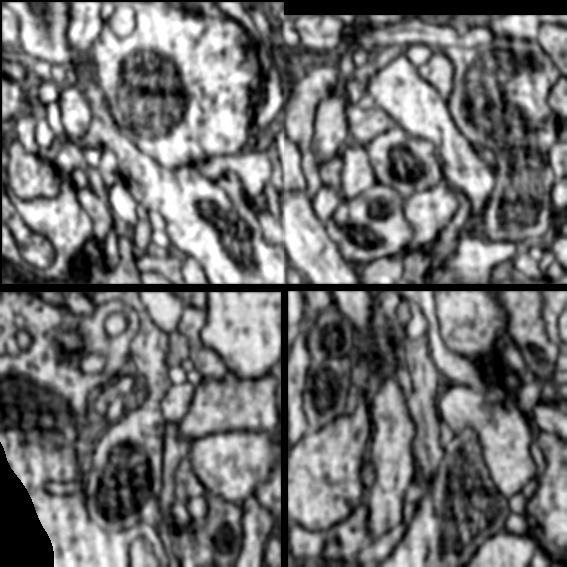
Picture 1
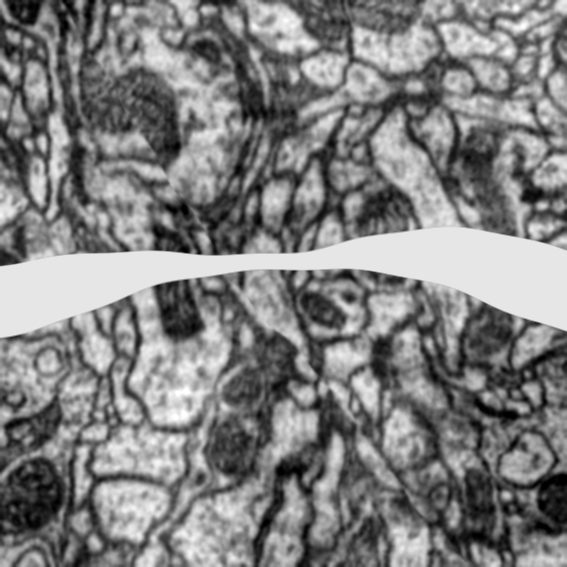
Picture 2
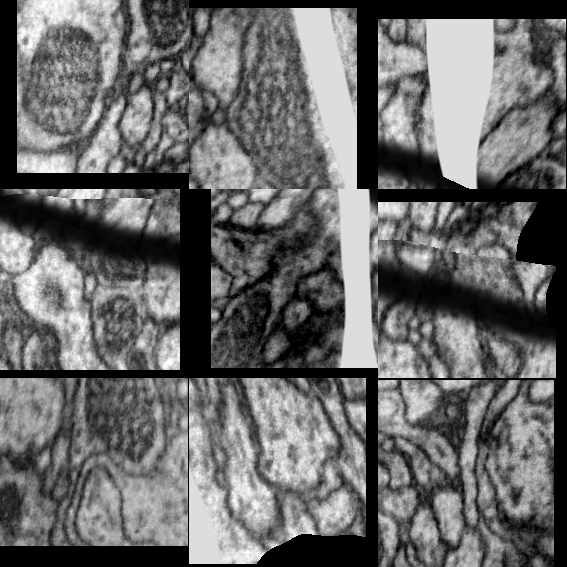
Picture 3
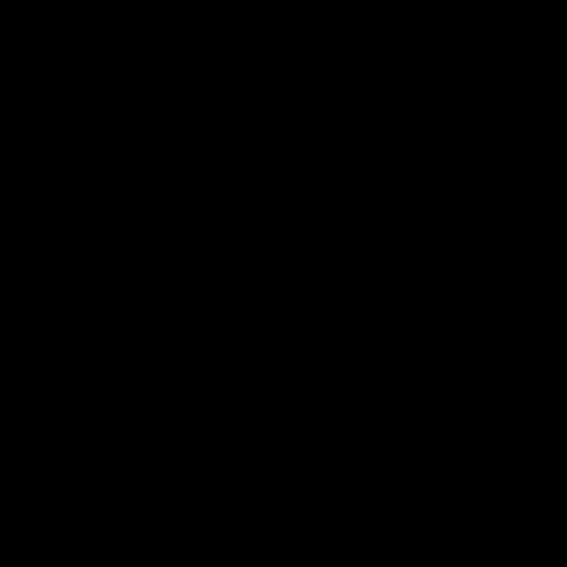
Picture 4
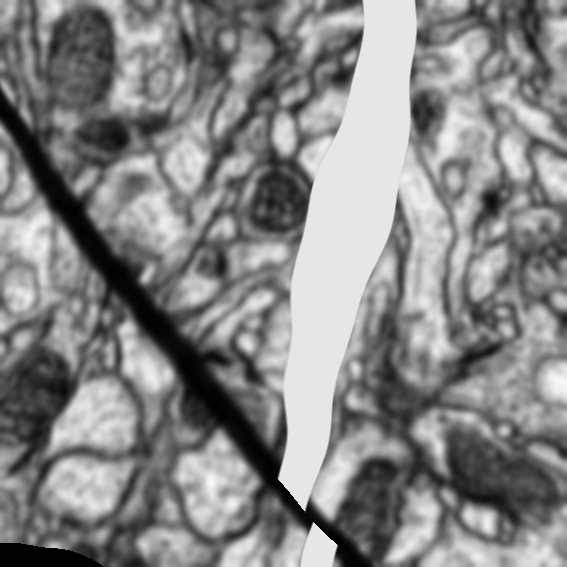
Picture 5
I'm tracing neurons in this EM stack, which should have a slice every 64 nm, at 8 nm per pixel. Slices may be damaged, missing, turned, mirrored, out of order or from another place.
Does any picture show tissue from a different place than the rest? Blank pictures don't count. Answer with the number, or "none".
none

